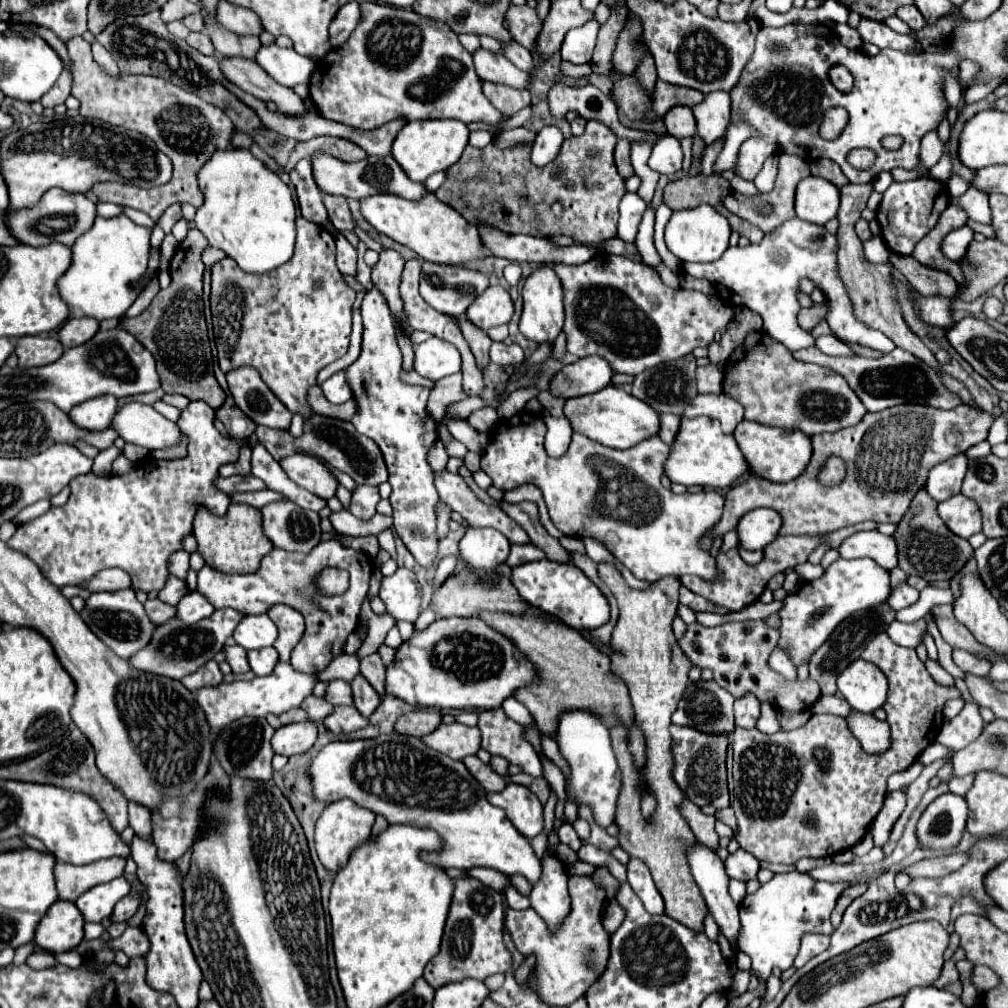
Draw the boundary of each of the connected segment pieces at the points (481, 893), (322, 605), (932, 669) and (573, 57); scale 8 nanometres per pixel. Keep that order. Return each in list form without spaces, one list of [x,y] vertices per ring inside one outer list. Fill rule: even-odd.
[[[470,877],[458,879],[454,889],[454,903],[450,905],[448,921],[444,927],[440,953],[426,965],[424,979],[434,989],[438,989],[446,983],[458,983],[464,979],[484,981],[492,975],[506,973],[508,969],[512,969],[512,953],[504,945],[502,927],[504,913],[500,893],[494,893],[494,889]]]
[[[338,539],[322,541],[316,545],[310,553],[300,551],[284,551],[274,547],[260,563],[260,567],[254,573],[246,575],[226,575],[210,565],[204,565],[198,571],[198,593],[202,593],[216,609],[220,607],[234,607],[246,615],[258,615],[266,613],[270,605],[284,603],[300,611],[306,619],[306,631],[300,639],[300,643],[294,647],[290,663],[298,671],[316,671],[326,669],[326,665],[342,653],[342,647],[346,643],[346,637],[358,627],[358,615],[362,601],[370,587],[370,575],[372,575],[372,561],[368,563],[368,557],[344,547]],[[332,565],[338,569],[346,569],[350,573],[350,589],[344,595],[324,597],[314,589],[314,577],[320,573],[322,567]]]
[[[928,659],[928,661],[926,661],[926,669],[928,669],[928,673],[934,677],[934,681],[938,681],[940,685],[954,685],[954,677],[952,677],[938,661]]]
[[[588,21],[576,29],[570,29],[566,33],[562,49],[560,49],[562,59],[570,61],[570,63],[590,63],[596,37],[598,37],[596,21]]]

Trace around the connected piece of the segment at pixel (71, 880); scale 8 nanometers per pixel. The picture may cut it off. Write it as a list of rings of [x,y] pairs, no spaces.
[[[110,857],[94,861],[90,865],[72,865],[58,861],[54,867],[58,899],[76,901],[78,895],[88,891],[94,885],[108,883],[124,873],[126,857]]]

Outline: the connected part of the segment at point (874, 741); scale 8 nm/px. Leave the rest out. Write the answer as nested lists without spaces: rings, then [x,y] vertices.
[[[850,709],[846,723],[868,753],[882,753],[890,747],[890,727],[886,721],[878,721],[872,715]]]

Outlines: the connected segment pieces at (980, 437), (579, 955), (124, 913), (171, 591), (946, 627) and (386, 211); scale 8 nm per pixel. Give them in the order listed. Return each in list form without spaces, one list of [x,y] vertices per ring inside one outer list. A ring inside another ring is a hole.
[[[910,403],[888,407],[880,413],[866,413],[864,419],[854,427],[814,435],[812,459],[804,473],[796,479],[774,485],[770,481],[750,477],[742,485],[730,487],[726,493],[724,513],[720,521],[700,539],[700,547],[710,551],[716,537],[732,531],[744,513],[758,507],[774,509],[782,517],[778,535],[826,535],[866,519],[876,523],[898,523],[914,493],[926,483],[928,471],[952,455],[958,455],[984,441],[992,421],[994,417],[990,413],[974,411],[968,405],[958,405],[944,411]],[[832,453],[846,459],[848,475],[838,487],[822,487],[816,481],[816,473]]]
[[[586,875],[570,877],[568,889],[572,897],[572,911],[570,917],[566,917],[566,925],[562,925],[558,933],[550,933],[534,909],[508,909],[506,913],[506,927],[516,943],[516,949],[524,955],[536,953],[536,971],[532,975],[532,985],[550,1007],[568,1007],[578,997],[582,997],[588,987],[604,973],[610,957],[610,935],[604,931],[600,915],[606,897],[604,891]]]
[[[130,889],[130,893],[116,903],[114,913],[112,913],[112,919],[116,923],[118,921],[128,921],[136,913],[138,907],[140,907],[140,893],[136,889]]]
[[[170,575],[170,577],[166,579],[166,585],[160,589],[158,597],[160,597],[162,601],[170,603],[170,605],[178,605],[178,601],[180,601],[188,591],[190,591],[190,589],[188,589],[188,585],[186,585],[184,579],[178,579],[178,577]]]
[[[938,605],[930,613],[934,615],[934,619],[938,623],[942,639],[946,643],[950,643],[954,649],[964,649],[970,653],[986,653],[992,661],[1000,661],[1000,657],[996,653],[992,653],[990,647],[986,649],[986,645],[980,645],[964,625],[958,625],[958,621],[952,613],[952,605]]]
[[[434,193],[420,201],[406,201],[396,195],[374,195],[362,199],[360,209],[364,219],[376,231],[410,247],[424,261],[440,265],[466,265],[474,259],[486,259],[486,249],[480,241],[478,229],[450,205],[438,201]]]

